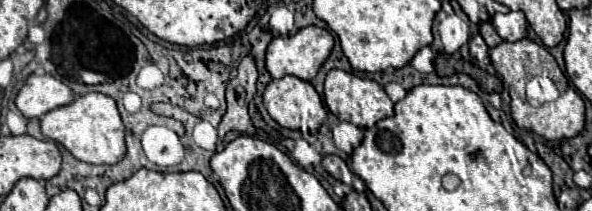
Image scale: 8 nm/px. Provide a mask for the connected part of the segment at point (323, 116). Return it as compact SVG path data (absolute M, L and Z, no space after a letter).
M283 76L279 80L271 80L267 84L267 88L265 88L263 102L265 102L265 108L267 108L269 116L279 126L289 128L289 130L301 130L303 136L317 132L327 120L327 110L325 110L323 102L321 102L319 94L315 92L315 88L309 82L299 80L295 76Z

